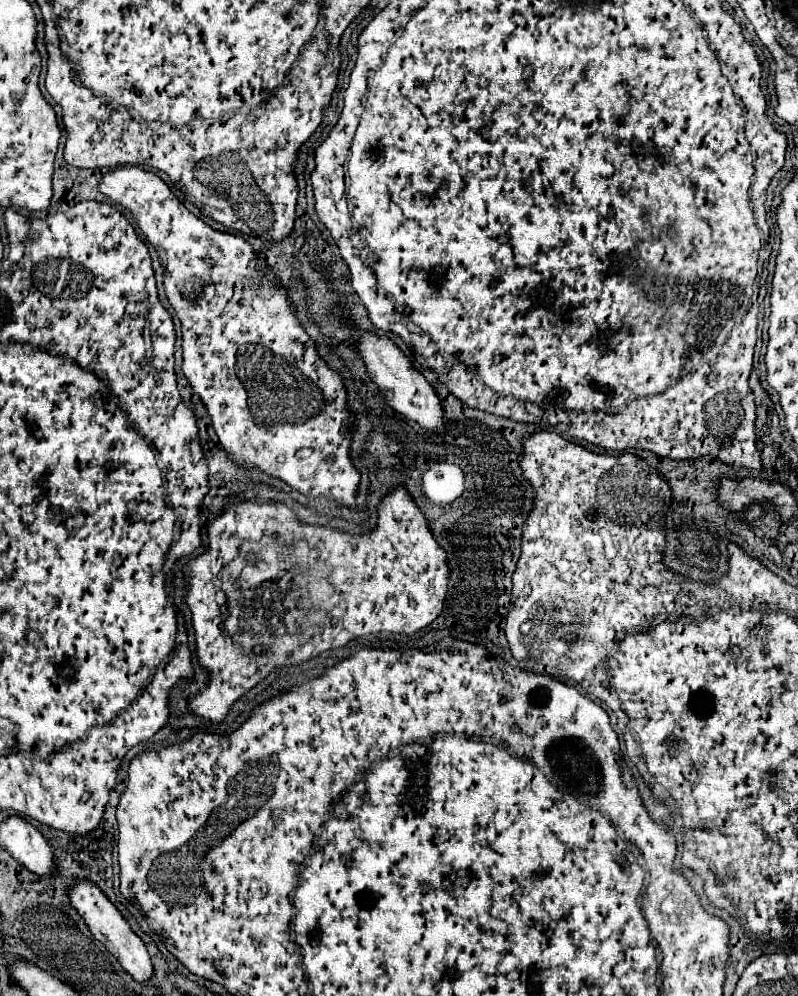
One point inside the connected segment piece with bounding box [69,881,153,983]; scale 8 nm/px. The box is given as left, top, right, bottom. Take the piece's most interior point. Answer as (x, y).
(106, 923)

